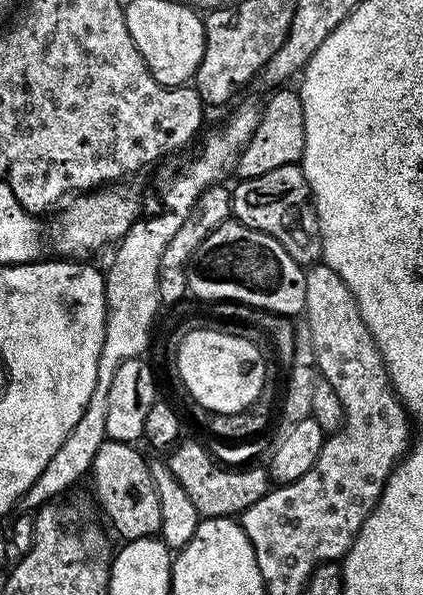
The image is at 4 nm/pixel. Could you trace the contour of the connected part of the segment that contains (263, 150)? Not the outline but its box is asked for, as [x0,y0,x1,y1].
[235,87,306,179]

